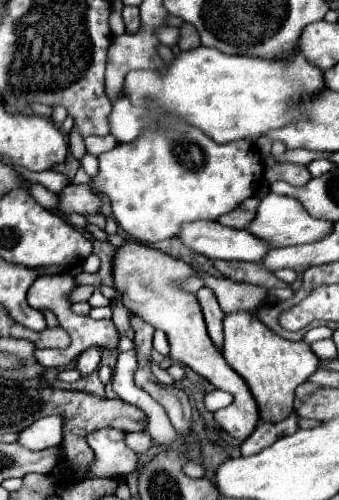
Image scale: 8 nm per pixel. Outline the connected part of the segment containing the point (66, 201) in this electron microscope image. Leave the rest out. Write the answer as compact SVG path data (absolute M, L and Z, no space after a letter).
M67 185L59 195L59 211L63 215L81 213L81 215L95 215L99 213L101 199L97 193L91 191L89 185Z

